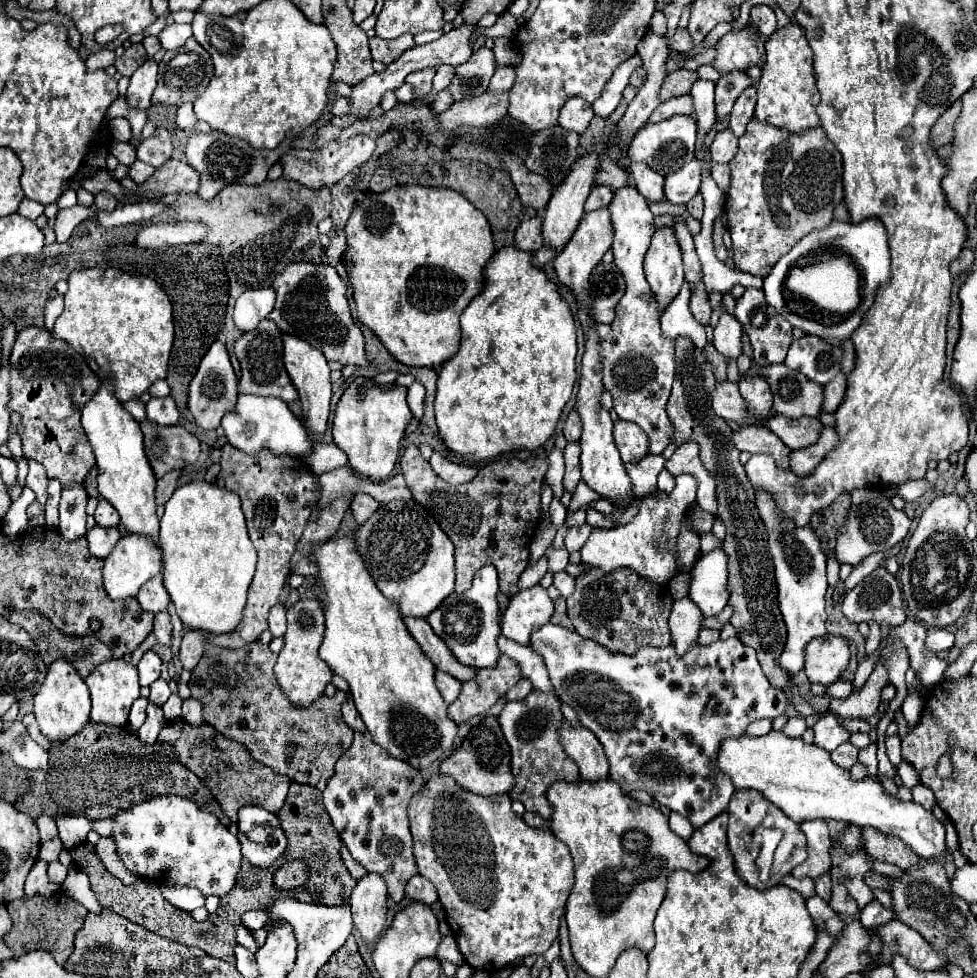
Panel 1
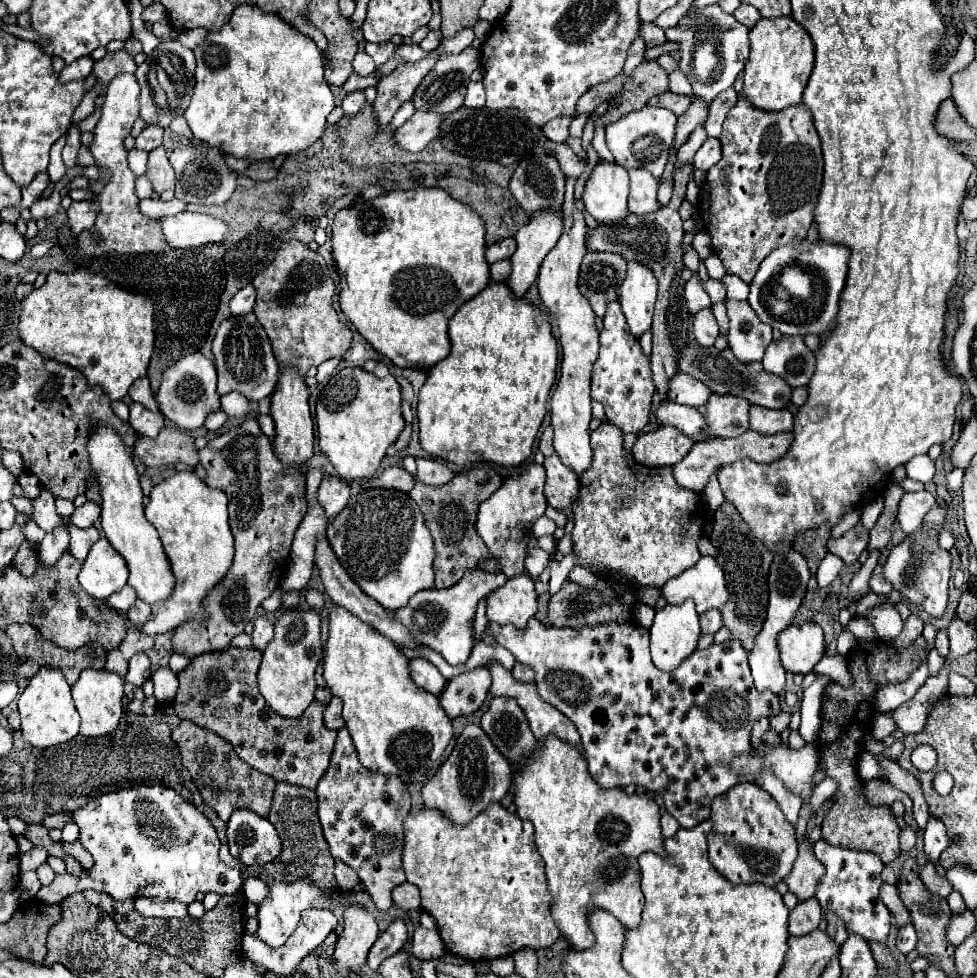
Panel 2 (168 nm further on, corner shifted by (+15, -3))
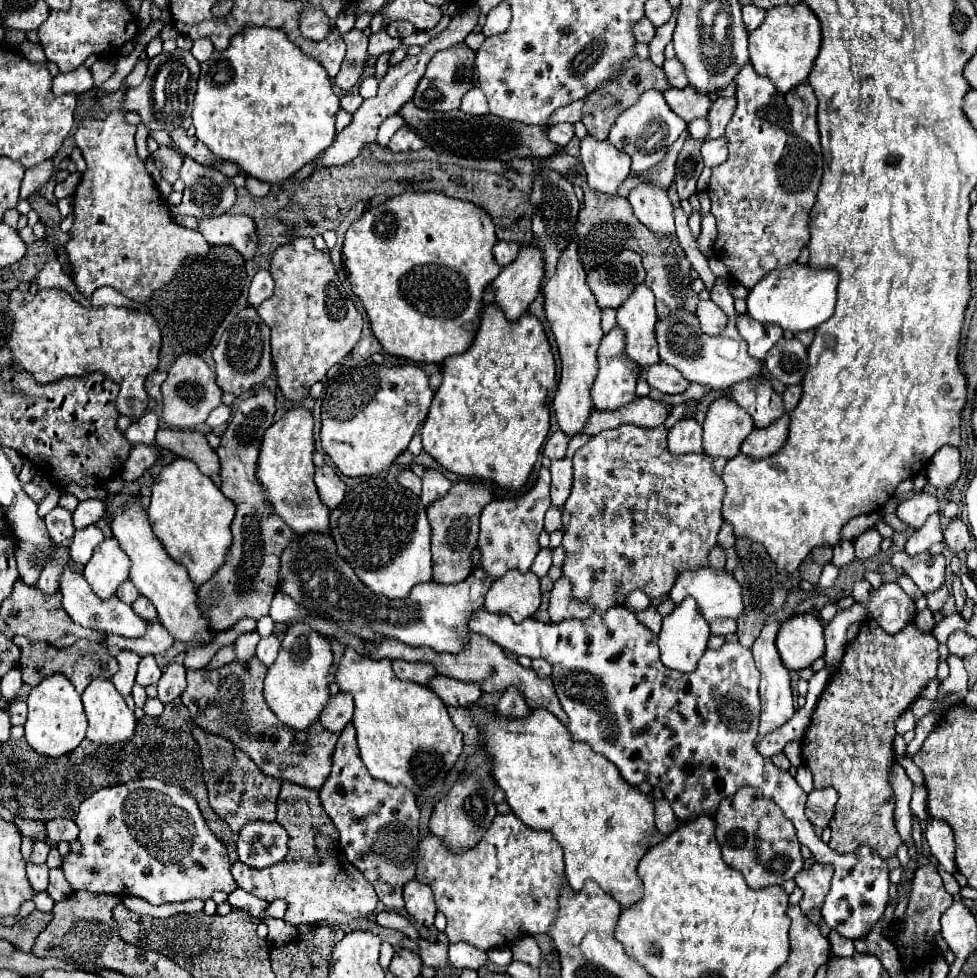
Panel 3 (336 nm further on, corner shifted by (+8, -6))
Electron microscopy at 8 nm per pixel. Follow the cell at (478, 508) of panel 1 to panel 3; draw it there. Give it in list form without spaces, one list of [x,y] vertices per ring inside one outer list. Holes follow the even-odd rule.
[[[455,482],[447,496],[439,498],[427,508],[427,518],[433,528],[431,554],[433,554],[433,580],[439,584],[453,584],[465,580],[471,570],[471,552],[477,548],[479,516],[481,510],[493,500],[491,488],[477,482]]]

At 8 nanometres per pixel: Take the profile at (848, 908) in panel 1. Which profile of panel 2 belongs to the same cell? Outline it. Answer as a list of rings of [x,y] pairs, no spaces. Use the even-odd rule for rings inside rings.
[[[832,911],[826,913],[826,919],[828,919],[828,935],[832,935],[832,939],[842,945],[846,941],[846,937],[848,937],[844,921],[836,913],[832,913]]]

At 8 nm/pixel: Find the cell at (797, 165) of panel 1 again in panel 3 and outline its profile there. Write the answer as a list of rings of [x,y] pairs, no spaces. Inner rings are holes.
[[[749,62],[741,66],[733,82],[737,110],[725,132],[729,140],[729,158],[721,166],[713,168],[709,182],[711,212],[717,218],[713,254],[727,266],[729,276],[735,282],[743,284],[745,288],[753,288],[769,272],[793,264],[799,258],[801,248],[809,242],[807,220],[817,202],[823,156],[817,130],[817,98],[807,82],[791,88],[789,92],[779,92],[773,82],[759,76]]]

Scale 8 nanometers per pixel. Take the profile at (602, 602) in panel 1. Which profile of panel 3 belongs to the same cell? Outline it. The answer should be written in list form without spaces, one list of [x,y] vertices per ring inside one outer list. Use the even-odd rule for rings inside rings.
[[[559,578],[553,586],[551,592],[551,602],[549,602],[549,616],[551,622],[561,622],[567,618],[587,618],[593,614],[593,608],[589,604],[577,602],[571,596],[571,582],[565,578]]]

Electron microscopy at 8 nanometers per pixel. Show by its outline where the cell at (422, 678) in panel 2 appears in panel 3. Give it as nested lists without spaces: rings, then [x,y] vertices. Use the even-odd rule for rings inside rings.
[[[391,660],[393,662],[393,672],[397,674],[397,678],[401,680],[411,680],[417,684],[427,686],[427,680],[431,680],[431,676],[435,676],[435,668],[431,668],[431,664],[419,664],[419,662],[403,662],[403,660]]]

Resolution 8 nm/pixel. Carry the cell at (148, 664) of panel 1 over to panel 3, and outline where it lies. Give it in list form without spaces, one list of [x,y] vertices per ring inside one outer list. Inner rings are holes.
[[[145,656],[145,658],[141,658],[141,662],[139,662],[139,670],[137,670],[137,684],[141,684],[141,686],[157,684],[159,676],[161,676],[161,670],[159,670],[155,658],[153,658],[153,656]]]

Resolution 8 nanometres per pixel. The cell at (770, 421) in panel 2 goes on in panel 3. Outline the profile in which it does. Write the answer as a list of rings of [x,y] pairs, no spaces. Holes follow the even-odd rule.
[[[767,378],[739,382],[729,388],[727,396],[751,414],[755,428],[765,428],[785,412],[781,396],[773,390]]]

